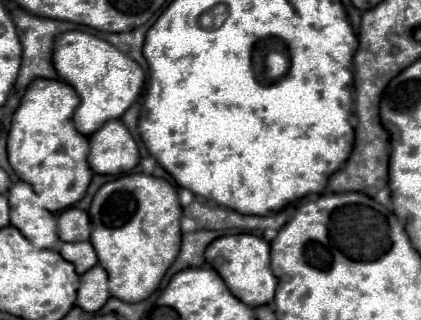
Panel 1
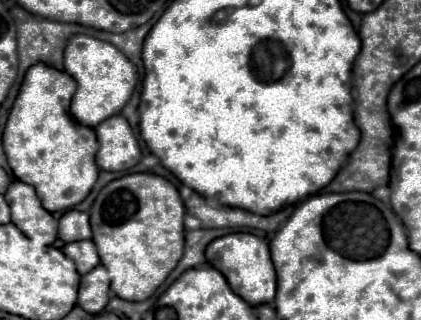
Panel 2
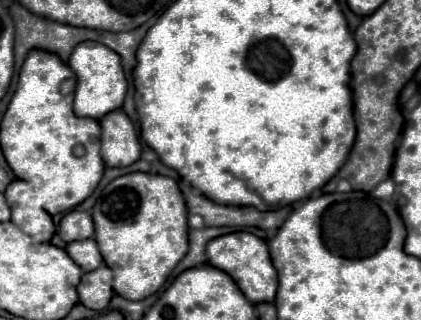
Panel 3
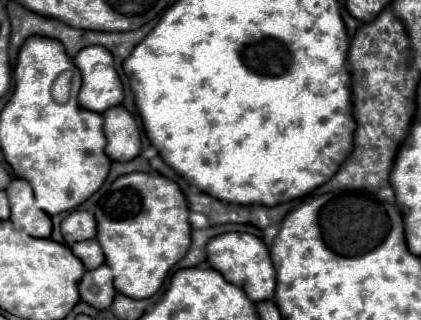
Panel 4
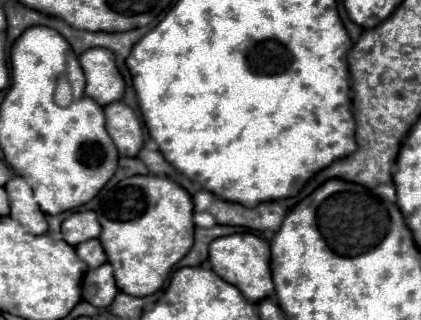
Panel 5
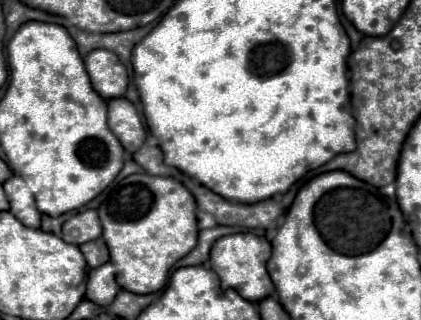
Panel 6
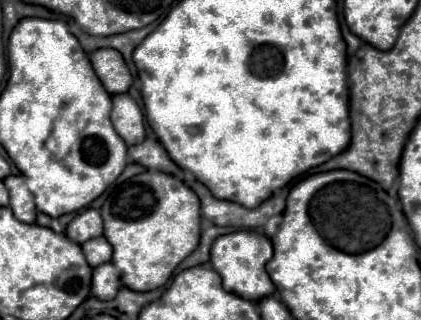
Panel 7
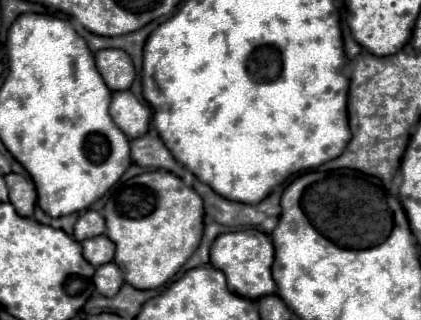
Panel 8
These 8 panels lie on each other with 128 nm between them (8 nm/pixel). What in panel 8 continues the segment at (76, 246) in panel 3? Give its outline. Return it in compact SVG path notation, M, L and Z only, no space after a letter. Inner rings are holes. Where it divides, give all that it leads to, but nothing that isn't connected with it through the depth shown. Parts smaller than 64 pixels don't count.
M96 236L96 238L84 240L82 250L84 250L84 258L92 266L112 262L112 256L114 256L114 244L108 240L108 236Z

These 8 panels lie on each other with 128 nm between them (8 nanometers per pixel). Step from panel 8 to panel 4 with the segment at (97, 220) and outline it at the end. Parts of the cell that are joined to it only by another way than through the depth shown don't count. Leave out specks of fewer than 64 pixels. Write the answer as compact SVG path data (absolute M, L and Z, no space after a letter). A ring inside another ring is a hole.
M74 210L62 220L62 236L68 246L96 236L96 220L90 212Z

